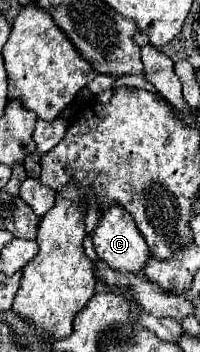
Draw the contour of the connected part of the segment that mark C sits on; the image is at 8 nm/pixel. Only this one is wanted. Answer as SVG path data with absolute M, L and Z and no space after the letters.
M113 204L101 214L99 226L93 230L91 238L93 238L95 252L99 254L99 258L115 272L139 272L145 268L145 262L149 258L149 246L145 244L131 214L125 212L121 206Z

